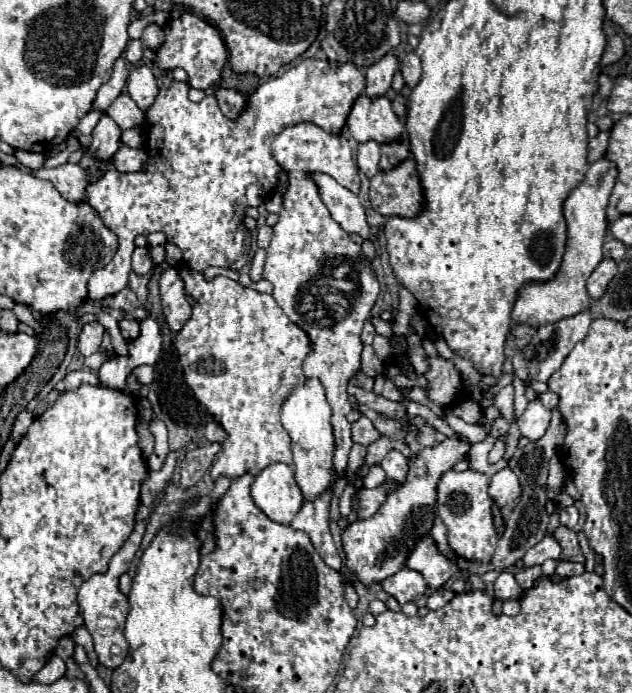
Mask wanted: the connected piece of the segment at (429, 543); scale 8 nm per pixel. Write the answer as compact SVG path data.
M425 536L425 538L417 540L417 544L411 550L405 566L421 572L431 590L441 588L459 570L453 560L439 554L431 536Z

